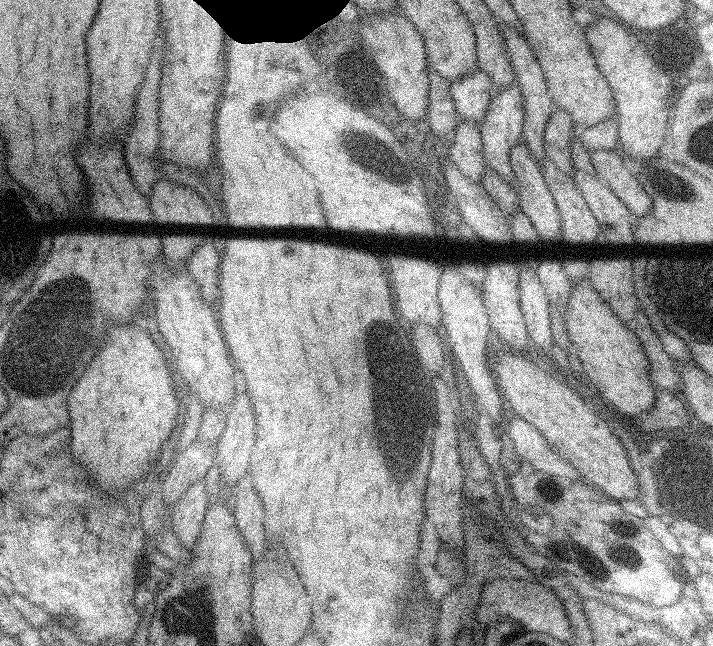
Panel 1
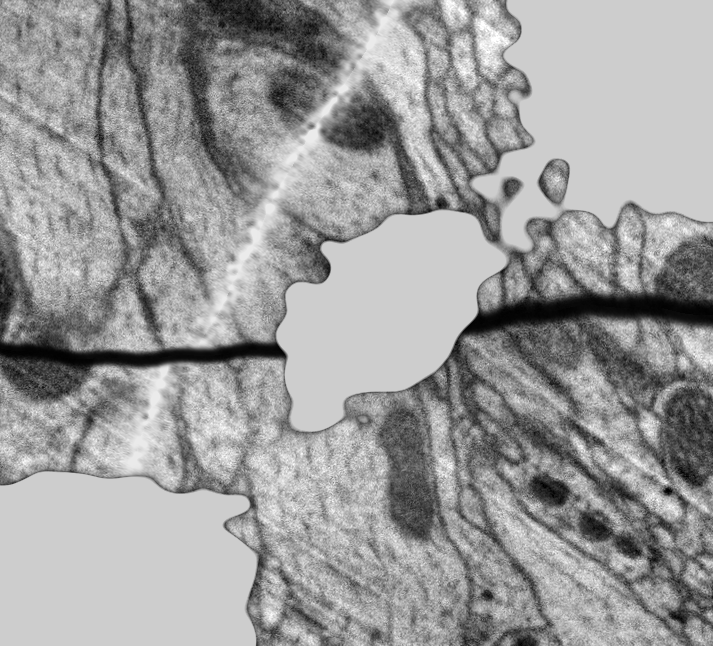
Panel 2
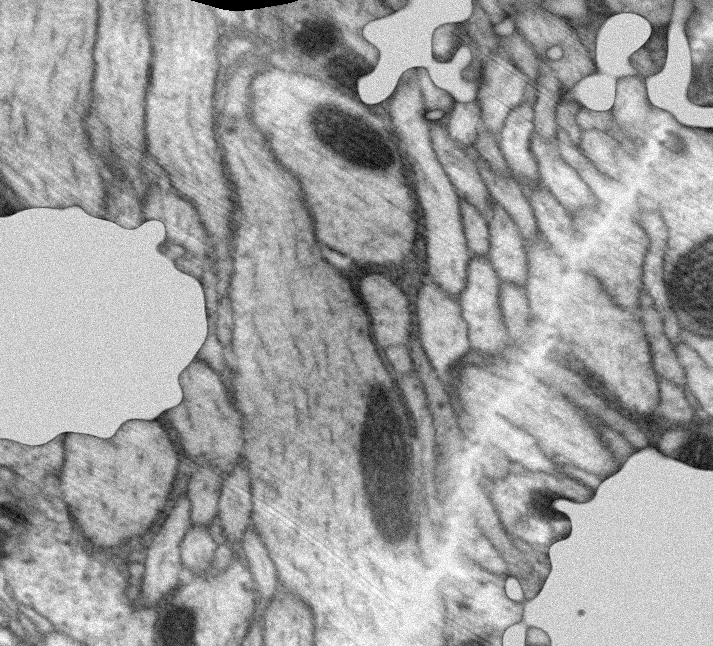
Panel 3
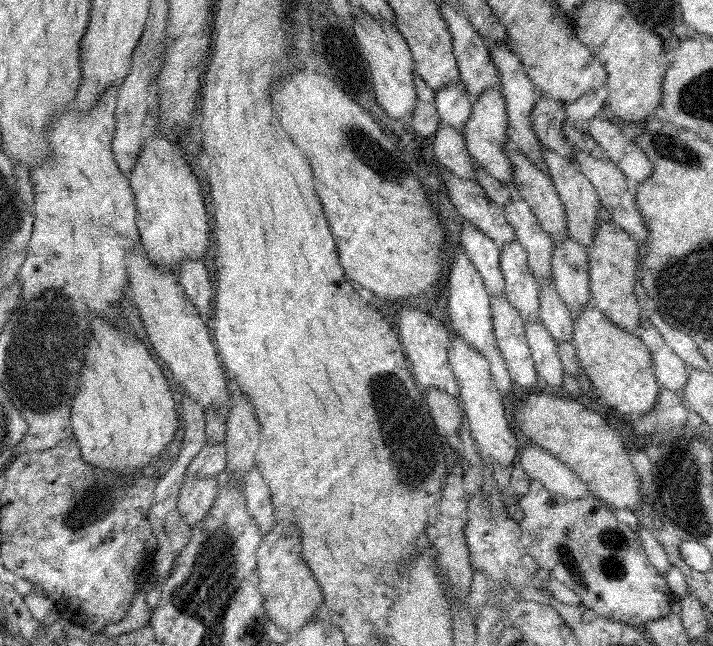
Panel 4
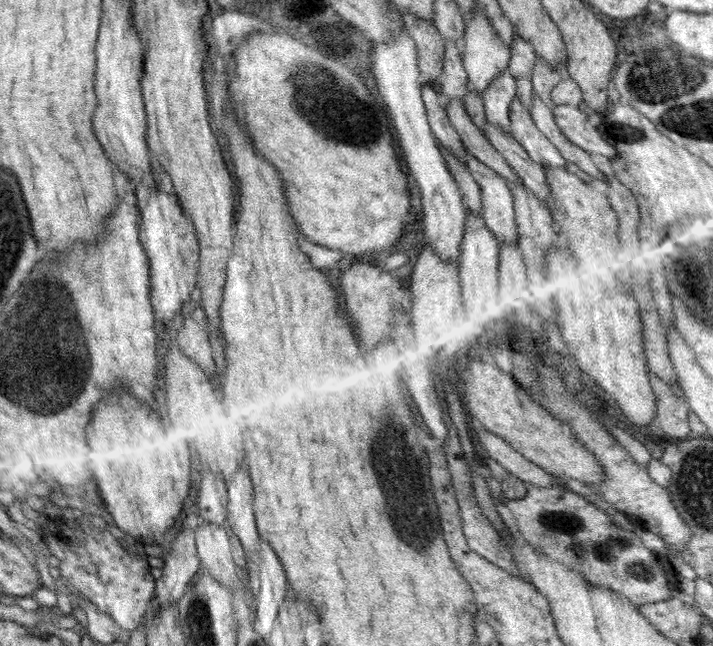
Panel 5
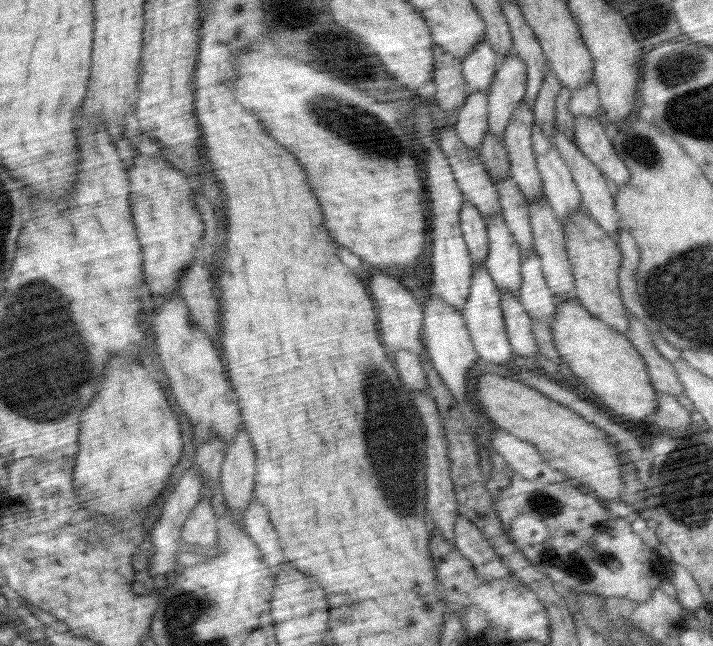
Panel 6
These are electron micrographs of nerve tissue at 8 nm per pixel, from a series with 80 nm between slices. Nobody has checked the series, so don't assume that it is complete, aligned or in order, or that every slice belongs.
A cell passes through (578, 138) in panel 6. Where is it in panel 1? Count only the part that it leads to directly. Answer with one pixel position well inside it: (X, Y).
(610, 167)

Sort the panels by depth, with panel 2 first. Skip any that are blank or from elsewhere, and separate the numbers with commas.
2, 5, 3, 6, 1, 4

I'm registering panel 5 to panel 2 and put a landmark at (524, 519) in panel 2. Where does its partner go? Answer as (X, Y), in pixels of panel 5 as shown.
(534, 550)

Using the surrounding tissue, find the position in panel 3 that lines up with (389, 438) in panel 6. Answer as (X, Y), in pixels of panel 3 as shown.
(383, 443)

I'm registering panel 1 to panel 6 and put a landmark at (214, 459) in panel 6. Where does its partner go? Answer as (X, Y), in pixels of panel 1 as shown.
(210, 444)

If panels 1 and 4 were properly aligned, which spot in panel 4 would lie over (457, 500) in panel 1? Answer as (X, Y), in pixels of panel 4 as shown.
(464, 523)

